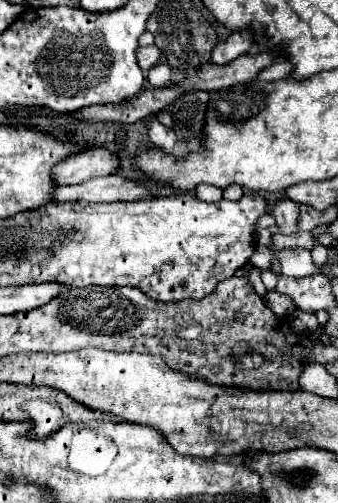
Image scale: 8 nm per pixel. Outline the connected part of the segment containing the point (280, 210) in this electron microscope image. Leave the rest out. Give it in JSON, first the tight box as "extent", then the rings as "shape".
{"extent":[272,199,300,235],"shape":[[[282,199],[276,205],[272,205],[272,215],[276,217],[276,225],[284,235],[298,233],[298,213],[300,213],[298,205],[290,199]]]}

